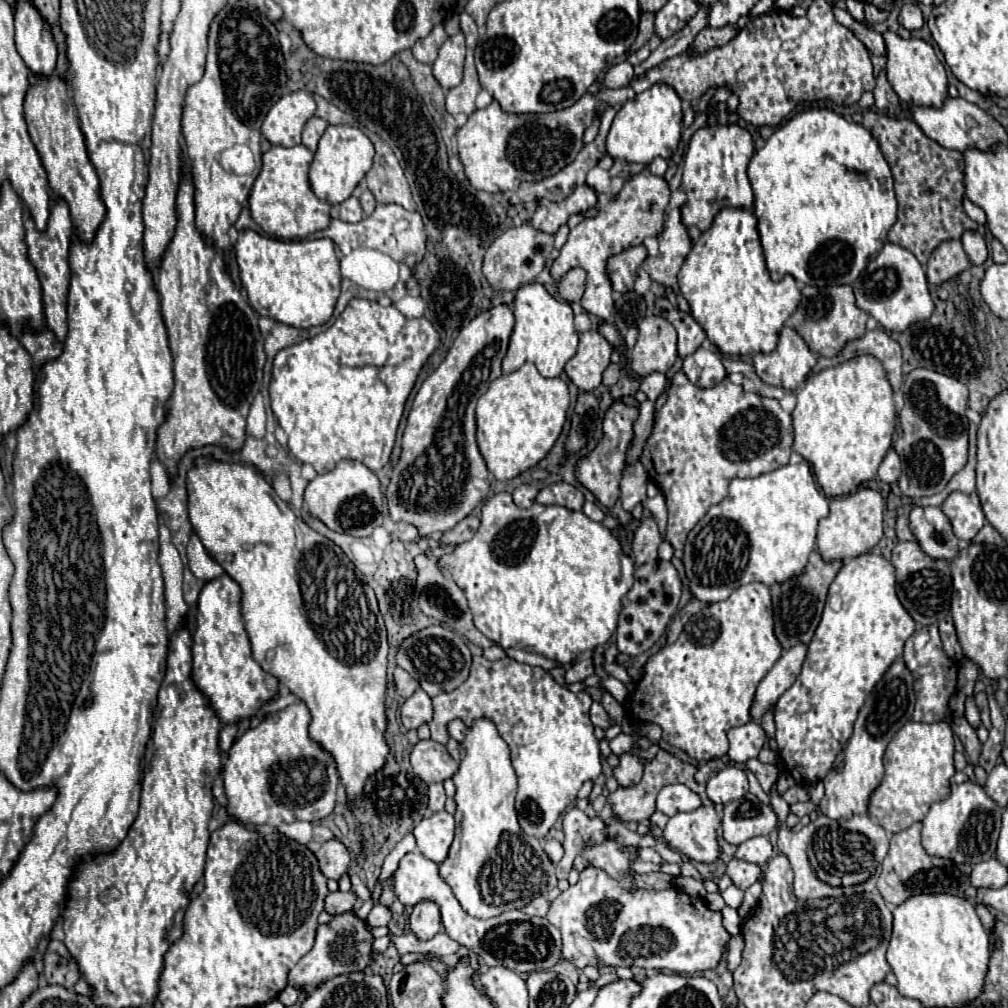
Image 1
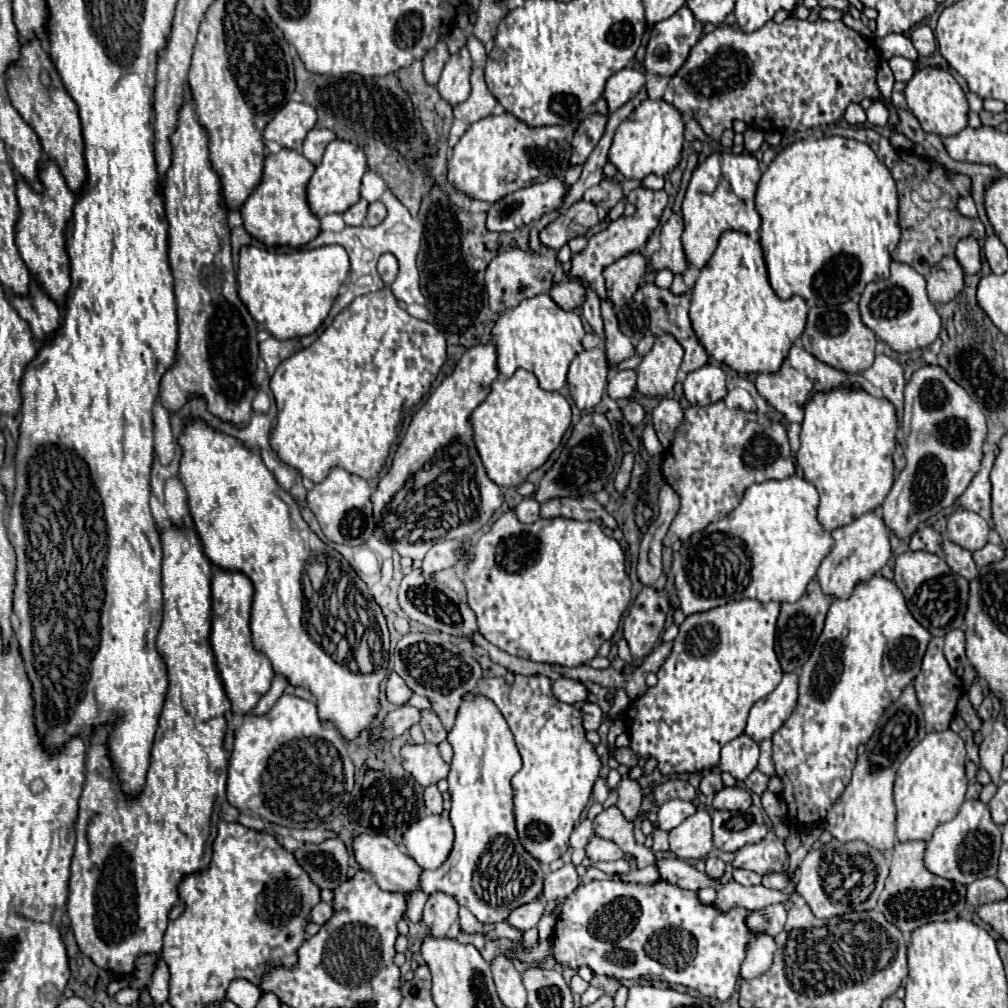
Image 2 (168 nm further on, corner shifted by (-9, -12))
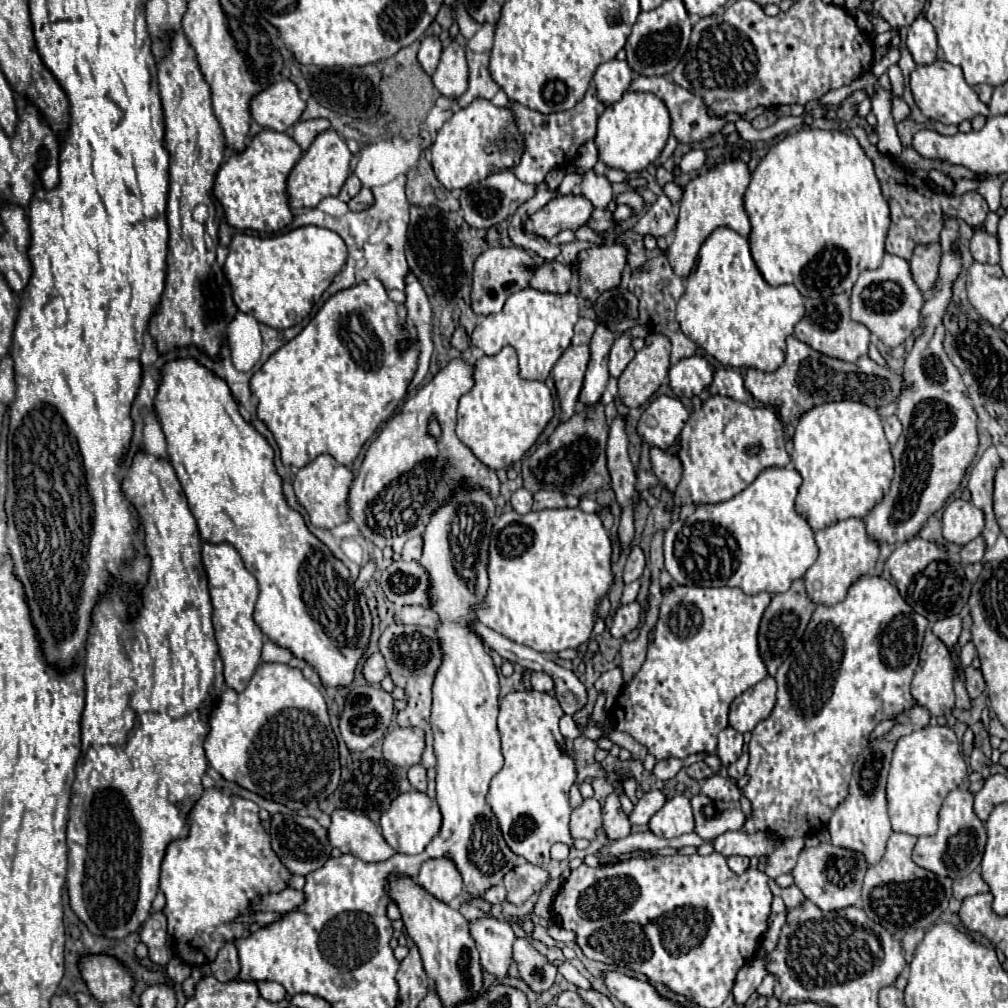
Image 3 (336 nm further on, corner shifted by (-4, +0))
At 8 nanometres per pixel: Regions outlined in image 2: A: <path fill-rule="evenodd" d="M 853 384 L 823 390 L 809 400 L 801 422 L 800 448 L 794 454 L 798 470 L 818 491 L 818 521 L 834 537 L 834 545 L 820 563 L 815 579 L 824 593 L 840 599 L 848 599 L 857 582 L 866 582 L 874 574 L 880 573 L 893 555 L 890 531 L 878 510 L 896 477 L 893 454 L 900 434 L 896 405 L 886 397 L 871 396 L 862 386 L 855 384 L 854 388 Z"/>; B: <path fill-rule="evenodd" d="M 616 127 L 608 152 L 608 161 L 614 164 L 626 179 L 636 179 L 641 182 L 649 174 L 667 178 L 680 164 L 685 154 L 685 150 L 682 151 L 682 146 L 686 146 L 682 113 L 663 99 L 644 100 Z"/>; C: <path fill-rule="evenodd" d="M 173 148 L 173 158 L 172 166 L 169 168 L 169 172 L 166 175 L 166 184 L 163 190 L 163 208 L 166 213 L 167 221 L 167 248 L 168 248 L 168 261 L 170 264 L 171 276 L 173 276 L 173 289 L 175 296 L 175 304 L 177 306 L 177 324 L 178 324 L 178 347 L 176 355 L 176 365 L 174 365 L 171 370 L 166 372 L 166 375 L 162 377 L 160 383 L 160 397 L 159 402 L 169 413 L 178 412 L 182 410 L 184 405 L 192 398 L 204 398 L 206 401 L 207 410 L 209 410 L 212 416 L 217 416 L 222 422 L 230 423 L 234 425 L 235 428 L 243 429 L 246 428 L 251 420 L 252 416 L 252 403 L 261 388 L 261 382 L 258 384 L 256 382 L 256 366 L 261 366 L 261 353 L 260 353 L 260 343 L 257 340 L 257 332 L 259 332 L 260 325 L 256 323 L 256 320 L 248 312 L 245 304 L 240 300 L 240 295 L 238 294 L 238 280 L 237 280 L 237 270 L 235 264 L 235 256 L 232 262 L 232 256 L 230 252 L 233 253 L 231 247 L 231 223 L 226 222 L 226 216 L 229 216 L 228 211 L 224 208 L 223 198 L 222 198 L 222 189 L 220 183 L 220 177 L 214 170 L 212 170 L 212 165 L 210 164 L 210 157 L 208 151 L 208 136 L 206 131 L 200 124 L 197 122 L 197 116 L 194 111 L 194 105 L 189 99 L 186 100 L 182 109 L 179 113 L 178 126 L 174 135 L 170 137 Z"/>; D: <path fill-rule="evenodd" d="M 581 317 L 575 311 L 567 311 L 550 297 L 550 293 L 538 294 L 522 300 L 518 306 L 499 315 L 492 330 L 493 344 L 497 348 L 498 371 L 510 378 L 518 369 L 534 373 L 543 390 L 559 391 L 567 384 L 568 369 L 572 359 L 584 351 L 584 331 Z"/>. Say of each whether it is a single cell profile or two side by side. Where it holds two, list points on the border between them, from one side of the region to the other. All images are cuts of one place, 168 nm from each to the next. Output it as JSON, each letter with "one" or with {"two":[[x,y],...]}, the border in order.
{"A":{"two":[[877,511],[866,511],[852,521],[842,524],[831,531]]},"B":"one","C":"one","D":"one"}

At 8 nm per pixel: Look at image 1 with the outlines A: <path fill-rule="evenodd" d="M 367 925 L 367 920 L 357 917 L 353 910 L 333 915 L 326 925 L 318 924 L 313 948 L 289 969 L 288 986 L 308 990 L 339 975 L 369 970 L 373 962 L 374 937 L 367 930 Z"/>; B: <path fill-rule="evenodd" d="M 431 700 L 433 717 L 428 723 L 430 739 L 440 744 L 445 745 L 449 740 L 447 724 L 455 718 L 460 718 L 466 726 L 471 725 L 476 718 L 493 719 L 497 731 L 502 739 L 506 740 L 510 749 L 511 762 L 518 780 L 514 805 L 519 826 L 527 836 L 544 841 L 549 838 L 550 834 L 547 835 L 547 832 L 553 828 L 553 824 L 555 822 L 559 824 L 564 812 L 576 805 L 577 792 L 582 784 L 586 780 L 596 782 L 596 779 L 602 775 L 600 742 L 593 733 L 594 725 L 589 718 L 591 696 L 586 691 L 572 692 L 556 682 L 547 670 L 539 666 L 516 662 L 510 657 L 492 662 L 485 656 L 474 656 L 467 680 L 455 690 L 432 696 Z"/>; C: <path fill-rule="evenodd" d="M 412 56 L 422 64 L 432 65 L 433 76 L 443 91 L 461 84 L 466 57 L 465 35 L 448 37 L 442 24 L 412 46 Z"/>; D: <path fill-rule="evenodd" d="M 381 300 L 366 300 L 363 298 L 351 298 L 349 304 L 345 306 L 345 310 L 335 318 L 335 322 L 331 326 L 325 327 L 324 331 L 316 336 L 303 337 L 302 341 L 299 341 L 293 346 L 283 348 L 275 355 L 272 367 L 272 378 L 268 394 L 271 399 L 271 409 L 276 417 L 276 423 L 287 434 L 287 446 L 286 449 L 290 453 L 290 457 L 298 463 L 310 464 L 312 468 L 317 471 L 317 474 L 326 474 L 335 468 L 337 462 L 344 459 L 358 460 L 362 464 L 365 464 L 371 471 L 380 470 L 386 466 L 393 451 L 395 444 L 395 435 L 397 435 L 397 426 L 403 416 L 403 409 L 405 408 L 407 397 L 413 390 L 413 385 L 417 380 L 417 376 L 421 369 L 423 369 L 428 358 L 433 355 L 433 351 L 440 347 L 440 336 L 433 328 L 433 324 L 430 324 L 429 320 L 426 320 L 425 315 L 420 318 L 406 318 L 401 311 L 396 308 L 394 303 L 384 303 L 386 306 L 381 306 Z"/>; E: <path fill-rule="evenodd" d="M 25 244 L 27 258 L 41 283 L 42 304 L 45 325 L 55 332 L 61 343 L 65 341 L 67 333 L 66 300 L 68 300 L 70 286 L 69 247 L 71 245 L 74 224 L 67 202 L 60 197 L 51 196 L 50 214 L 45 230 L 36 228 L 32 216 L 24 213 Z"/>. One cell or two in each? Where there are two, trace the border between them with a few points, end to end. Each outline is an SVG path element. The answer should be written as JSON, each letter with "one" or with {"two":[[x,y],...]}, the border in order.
{"A":"one","B":"one","C":{"two":[[448,37],[438,48],[432,64]]},"D":"one","E":"one"}

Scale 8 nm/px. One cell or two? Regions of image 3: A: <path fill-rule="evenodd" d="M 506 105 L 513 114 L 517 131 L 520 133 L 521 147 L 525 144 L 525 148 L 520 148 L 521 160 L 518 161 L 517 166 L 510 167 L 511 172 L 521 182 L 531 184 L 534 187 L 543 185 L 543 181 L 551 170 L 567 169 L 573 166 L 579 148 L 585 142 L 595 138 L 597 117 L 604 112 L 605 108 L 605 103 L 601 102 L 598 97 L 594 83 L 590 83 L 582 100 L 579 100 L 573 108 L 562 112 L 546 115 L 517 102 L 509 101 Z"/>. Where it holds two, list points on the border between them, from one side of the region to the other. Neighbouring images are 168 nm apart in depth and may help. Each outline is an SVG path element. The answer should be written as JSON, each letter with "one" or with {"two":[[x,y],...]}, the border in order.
{"A":"one"}

